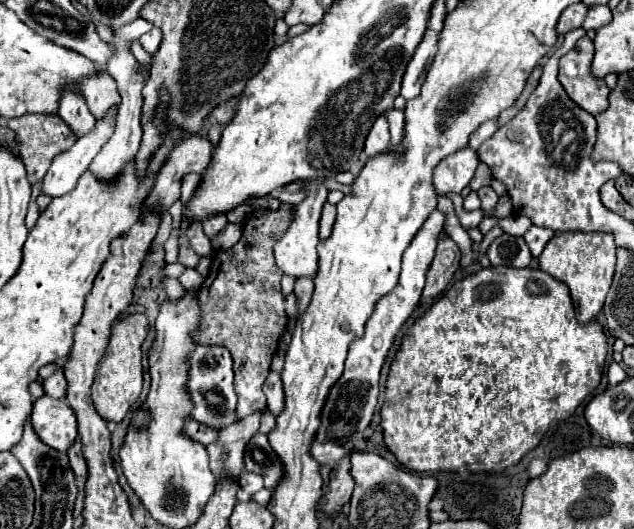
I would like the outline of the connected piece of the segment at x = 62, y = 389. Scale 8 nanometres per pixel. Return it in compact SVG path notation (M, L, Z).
M62 367L48 379L44 379L44 393L50 395L52 399L62 399L66 395L66 379L64 379L64 371Z

